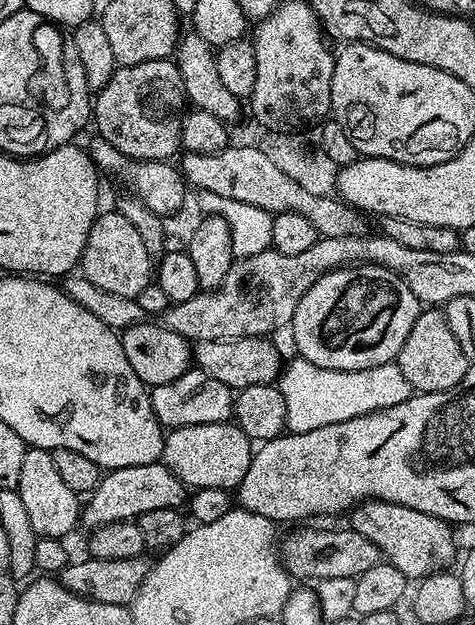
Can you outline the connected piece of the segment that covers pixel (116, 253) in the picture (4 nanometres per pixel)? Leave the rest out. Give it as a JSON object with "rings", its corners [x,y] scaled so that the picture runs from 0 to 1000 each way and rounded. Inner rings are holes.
{"rings":[[[238,334],[223,342],[221,338],[206,341],[204,350],[192,358],[166,432],[183,448],[192,448],[192,454],[200,454],[200,461],[217,461],[217,467],[234,467],[234,474],[288,477],[324,443],[326,419],[276,352]]]}

